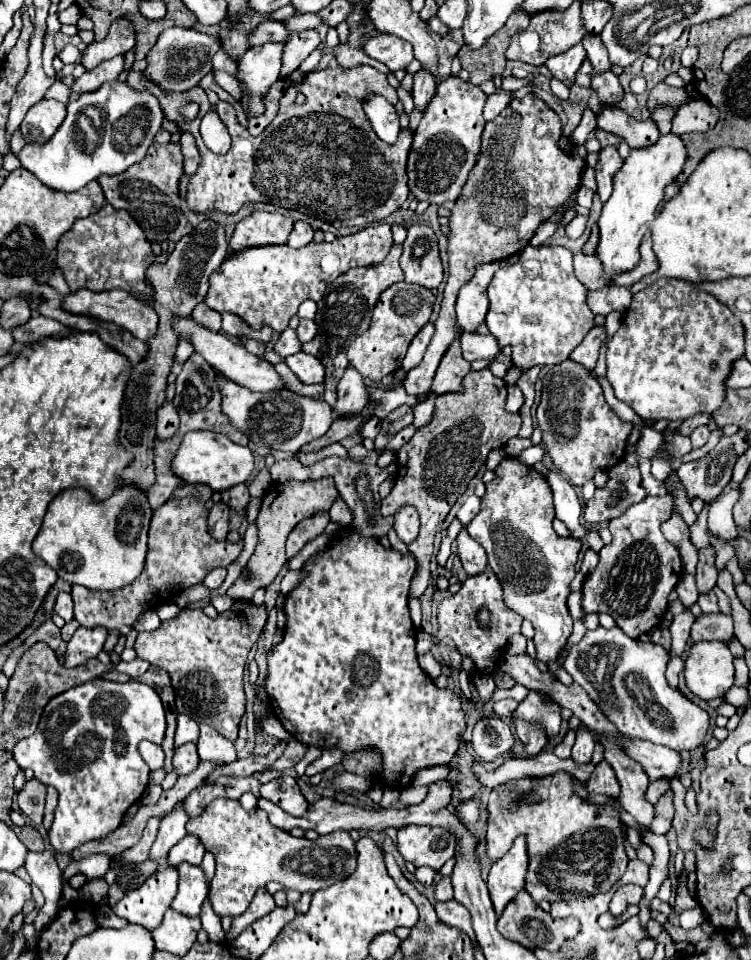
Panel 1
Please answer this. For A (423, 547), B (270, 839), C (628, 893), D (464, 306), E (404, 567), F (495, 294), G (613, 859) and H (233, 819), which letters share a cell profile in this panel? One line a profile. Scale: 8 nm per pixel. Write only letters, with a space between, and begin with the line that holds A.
A
B H
C
D
E
F
G

